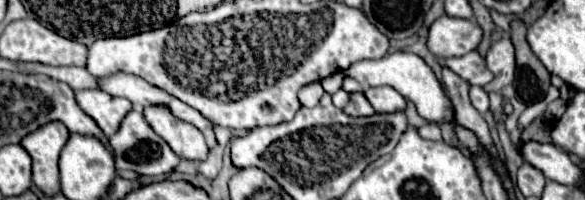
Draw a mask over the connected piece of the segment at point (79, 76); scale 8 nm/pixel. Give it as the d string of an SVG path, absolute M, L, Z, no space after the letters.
M27 63L27 71L29 73L43 73L43 75L49 75L57 81L63 81L73 91L97 87L97 77L93 77L87 69L81 69L81 67L51 67L51 65L41 65L41 63Z

